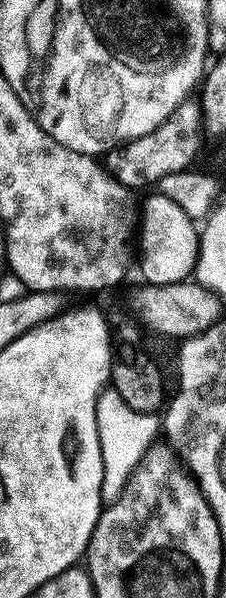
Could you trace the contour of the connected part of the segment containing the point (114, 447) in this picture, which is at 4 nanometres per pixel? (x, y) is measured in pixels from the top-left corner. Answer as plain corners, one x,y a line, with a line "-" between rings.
113,388
101,390
100,398
96,401
96,431
100,437
100,451
104,465
100,496
105,503
113,502
120,495
134,468
157,441
156,420
158,420
156,414
134,412
134,408
130,408
130,404
117,390

